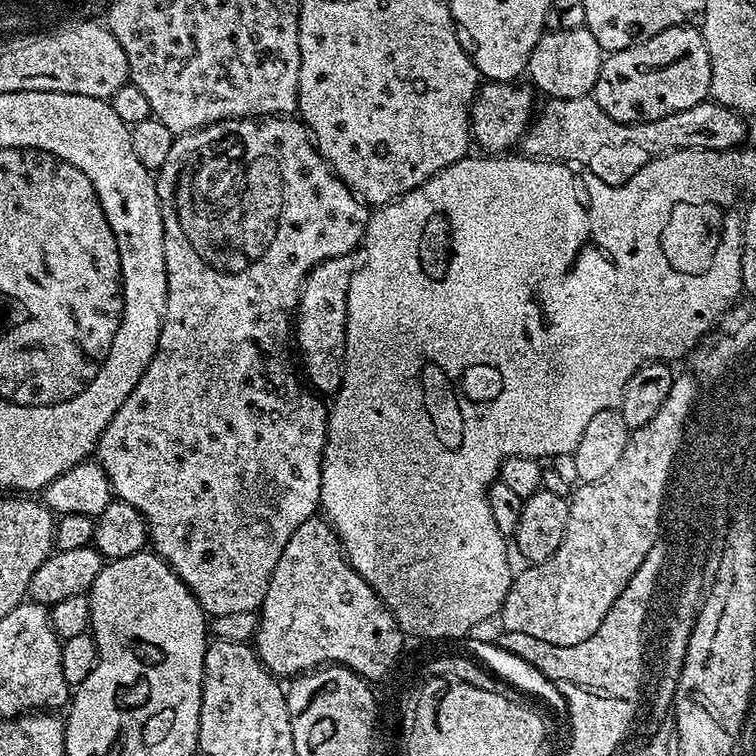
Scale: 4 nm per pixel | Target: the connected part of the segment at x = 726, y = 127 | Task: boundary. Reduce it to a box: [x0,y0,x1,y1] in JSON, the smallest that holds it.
[518,95,745,184]

